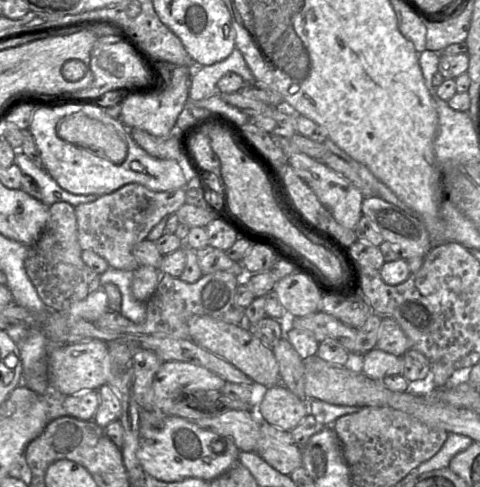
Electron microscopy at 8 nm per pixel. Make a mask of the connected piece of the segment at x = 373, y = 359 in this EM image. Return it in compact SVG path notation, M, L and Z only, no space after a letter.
M378 348L364 354L358 364L358 369L363 374L379 382L387 376L402 375L403 367L403 356L396 356Z

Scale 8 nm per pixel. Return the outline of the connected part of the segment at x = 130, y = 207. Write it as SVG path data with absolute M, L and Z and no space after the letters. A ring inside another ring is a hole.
M130 183L116 191L100 195L97 200L81 203L75 207L78 241L83 250L92 250L102 256L110 267L135 271L140 265L132 253L133 247L146 239L150 231L167 215L176 213L186 203L186 186L171 191L153 191L147 187Z

